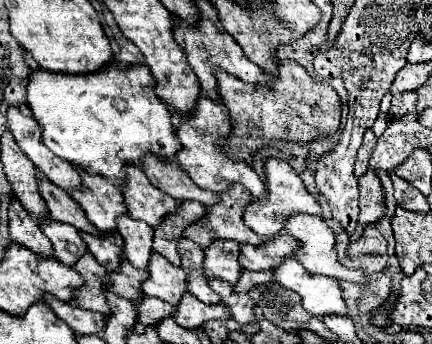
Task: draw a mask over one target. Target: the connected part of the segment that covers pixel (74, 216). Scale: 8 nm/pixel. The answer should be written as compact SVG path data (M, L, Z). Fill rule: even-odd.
M44 178L40 180L40 192L42 192L42 198L48 204L48 210L50 210L52 220L64 222L64 224L72 224L80 232L88 232L88 234L102 236L100 230L90 224L90 220L84 216L84 210L76 204L76 200L72 200L70 194L66 194L60 188L56 188L54 184L50 184Z

